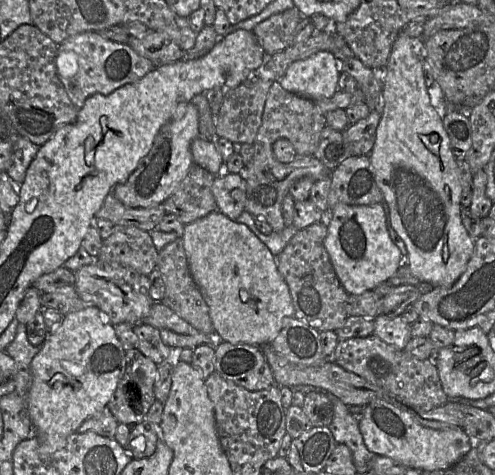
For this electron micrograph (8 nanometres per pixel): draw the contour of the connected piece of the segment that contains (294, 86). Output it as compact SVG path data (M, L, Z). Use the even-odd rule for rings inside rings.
M320 51L290 64L279 83L286 91L317 102L338 91L340 74L339 59L330 51Z

